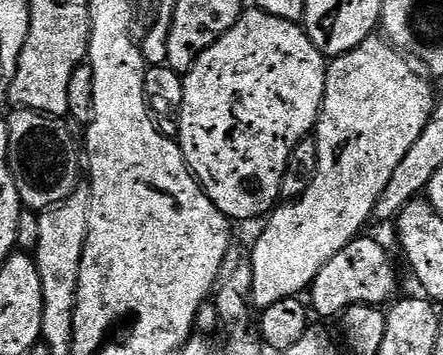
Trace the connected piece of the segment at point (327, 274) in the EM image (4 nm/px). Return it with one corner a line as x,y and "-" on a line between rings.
360,235
351,241
313,279
309,290
310,308
319,317
335,317
350,308
351,305
370,305
383,307
396,300
399,289
399,277
395,274
395,265
391,257
368,235

